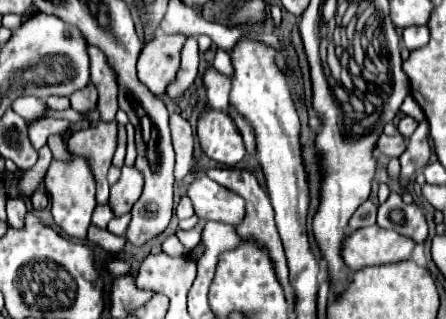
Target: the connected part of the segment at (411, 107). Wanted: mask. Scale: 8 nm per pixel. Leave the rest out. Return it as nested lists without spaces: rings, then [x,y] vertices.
[[[409,94],[402,103],[400,111],[402,111],[404,115],[410,115],[410,117],[414,117],[418,123],[424,119],[424,113],[422,113],[422,109],[418,107],[418,103],[416,103],[411,94]]]

